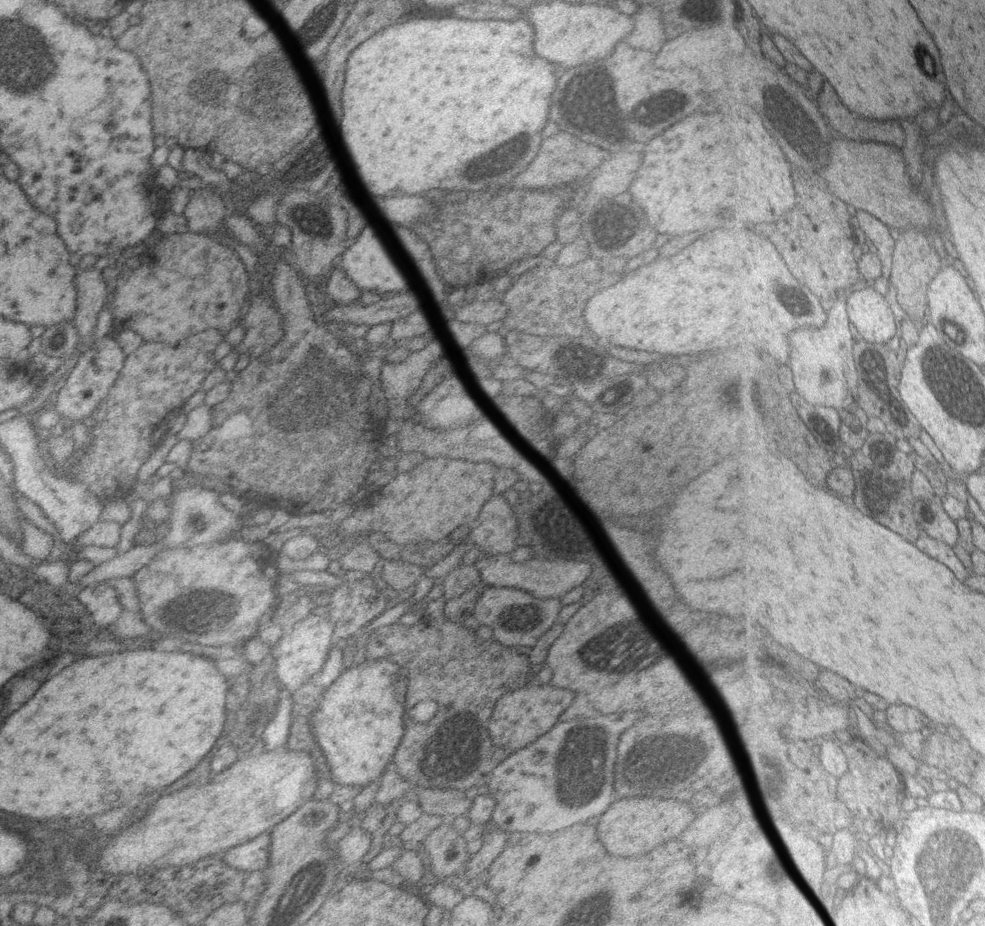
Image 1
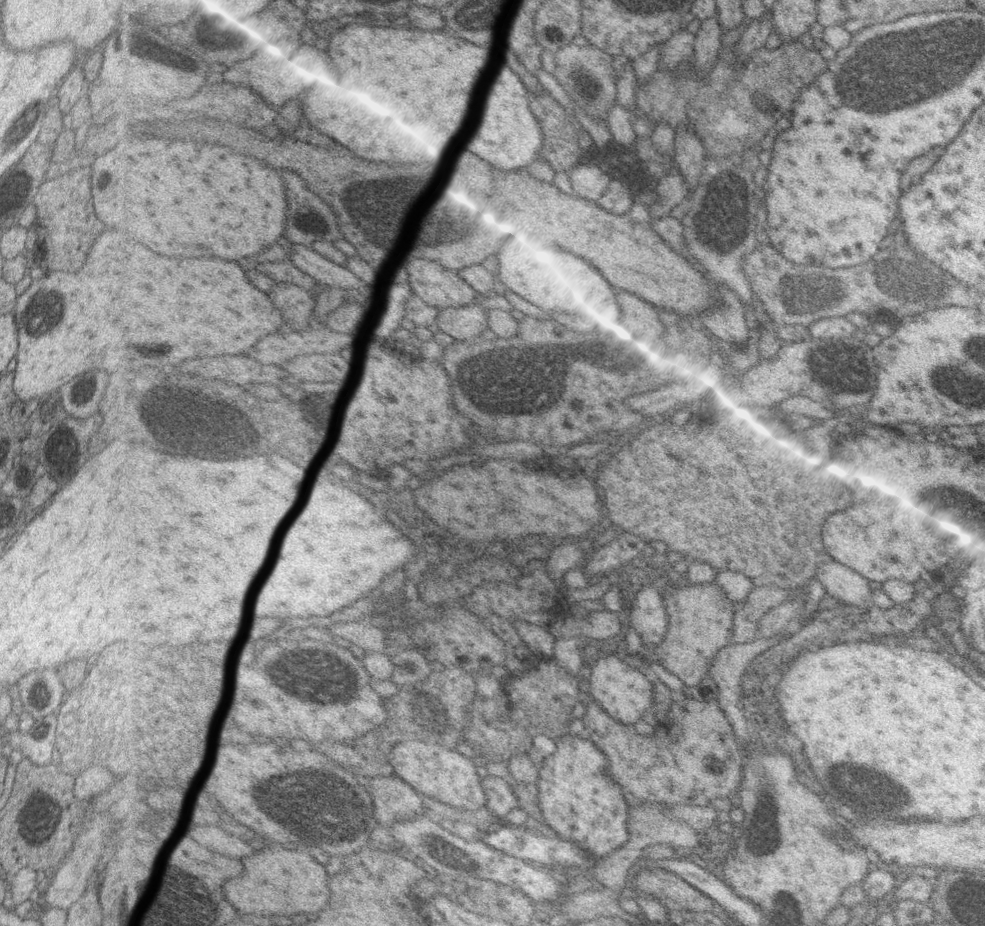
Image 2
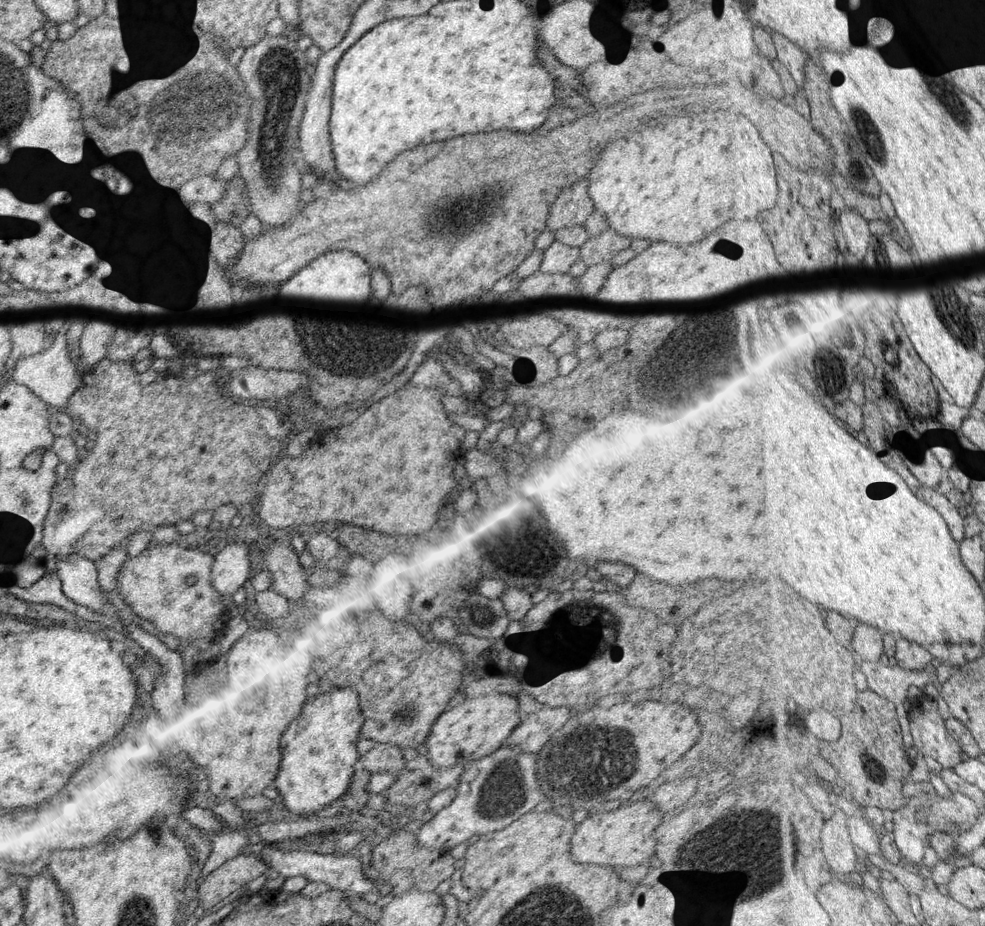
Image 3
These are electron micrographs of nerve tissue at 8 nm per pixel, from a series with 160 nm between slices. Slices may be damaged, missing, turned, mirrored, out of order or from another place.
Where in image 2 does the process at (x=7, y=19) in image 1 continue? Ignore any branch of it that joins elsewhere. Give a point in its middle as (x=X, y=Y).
(x=906, y=86)

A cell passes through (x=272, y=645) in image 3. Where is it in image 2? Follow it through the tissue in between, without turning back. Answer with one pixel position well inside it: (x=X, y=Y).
(x=624, y=692)

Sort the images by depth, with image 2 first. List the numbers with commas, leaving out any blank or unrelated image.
2, 3, 1

